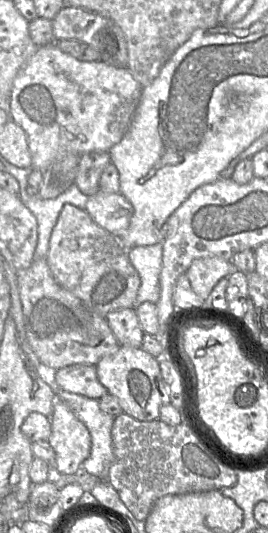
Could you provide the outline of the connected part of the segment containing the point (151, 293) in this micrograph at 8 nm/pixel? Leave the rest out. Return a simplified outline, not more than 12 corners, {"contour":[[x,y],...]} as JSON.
{"contour":[[162,243],[127,250],[140,278],[135,299],[159,299]]}

